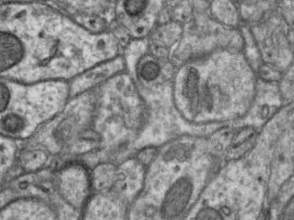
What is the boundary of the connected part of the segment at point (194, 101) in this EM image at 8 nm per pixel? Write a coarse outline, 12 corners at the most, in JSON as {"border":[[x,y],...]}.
{"border":[[243,51],[177,68],[174,102],[194,123],[243,116],[256,74]]}

